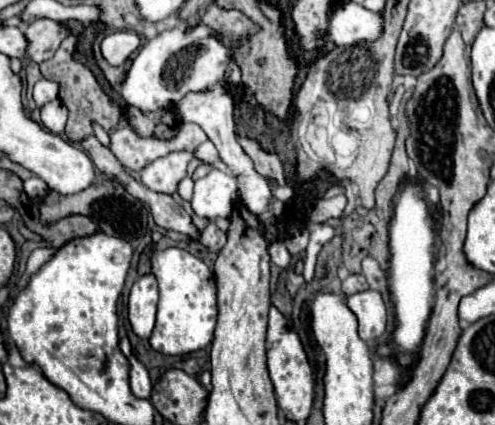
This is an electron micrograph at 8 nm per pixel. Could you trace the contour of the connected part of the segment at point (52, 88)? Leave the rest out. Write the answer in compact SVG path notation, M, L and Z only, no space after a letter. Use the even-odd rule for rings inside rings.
M40 79L40 81L34 85L32 97L34 97L34 101L36 101L36 107L46 105L48 101L52 101L52 99L58 97L58 83L48 81L48 79Z

